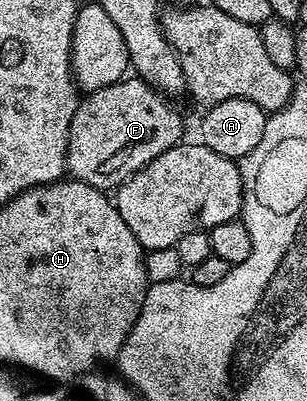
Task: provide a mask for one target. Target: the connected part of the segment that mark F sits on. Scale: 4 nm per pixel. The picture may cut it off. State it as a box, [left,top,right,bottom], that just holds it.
[67,75,185,190]

